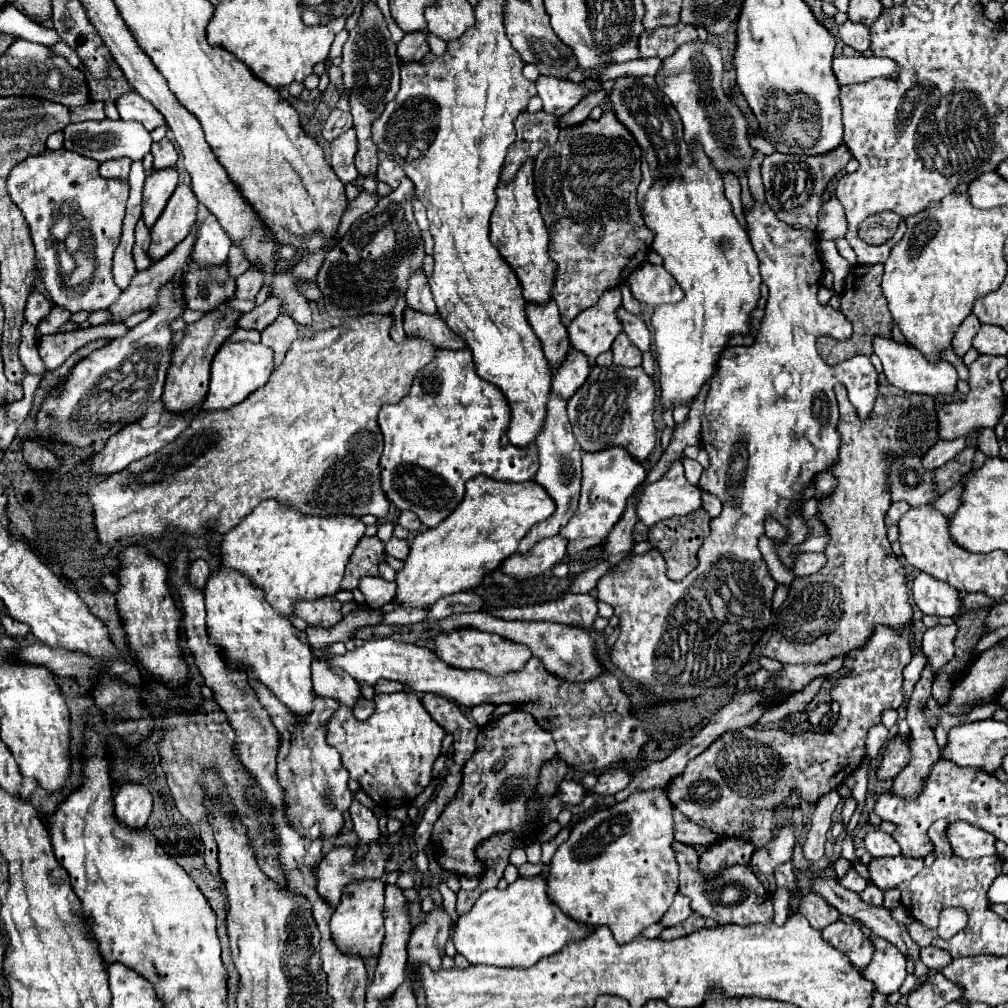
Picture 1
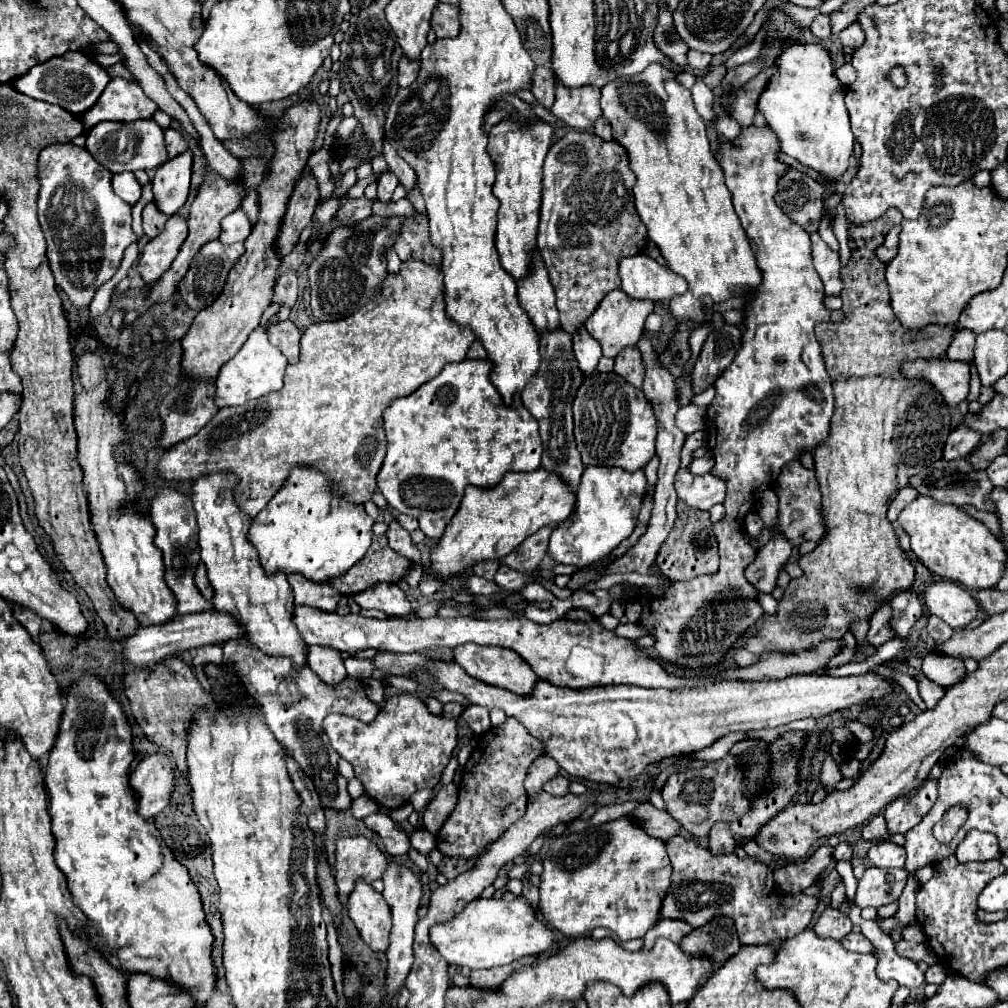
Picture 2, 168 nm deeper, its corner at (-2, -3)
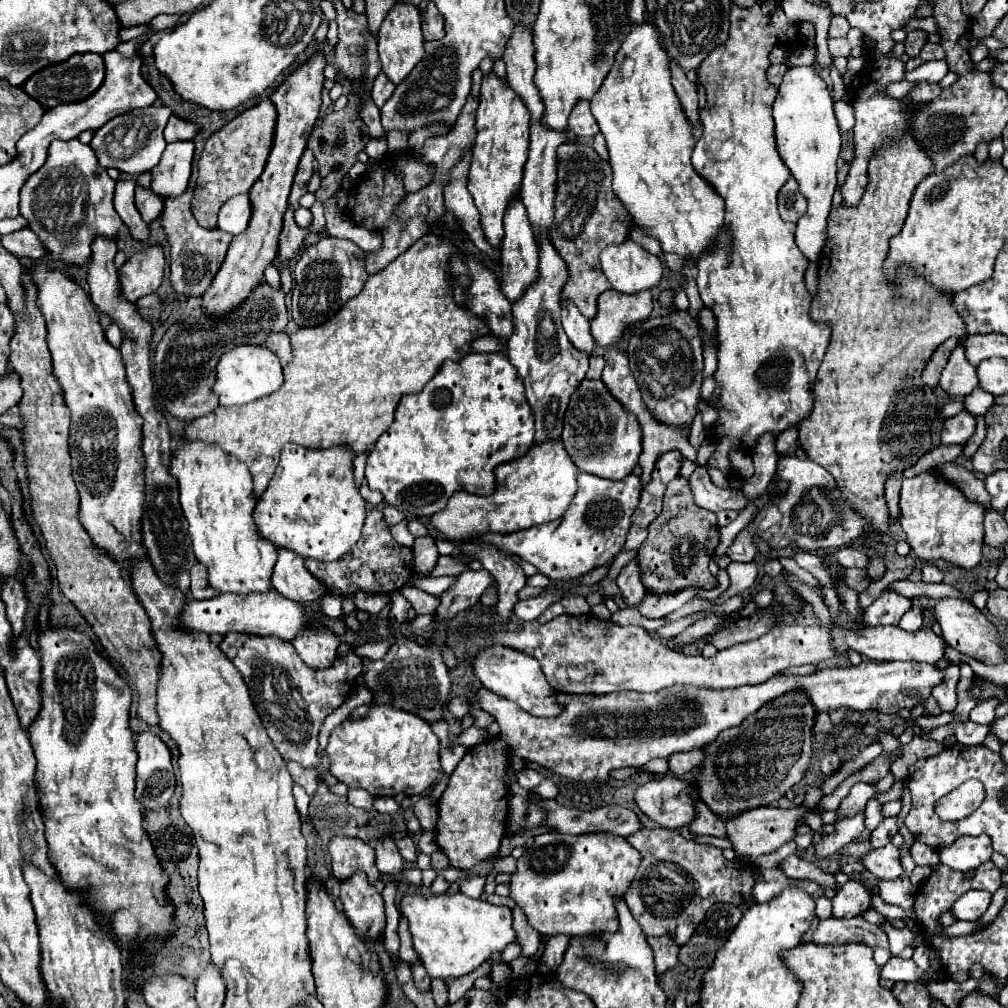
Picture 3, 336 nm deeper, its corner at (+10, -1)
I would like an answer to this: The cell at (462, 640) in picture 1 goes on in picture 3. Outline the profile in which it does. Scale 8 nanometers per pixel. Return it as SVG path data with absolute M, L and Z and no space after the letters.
M503 645L485 647L479 651L479 655L475 659L471 659L471 667L473 667L473 675L487 689L517 703L523 711L527 711L535 717L553 717L561 711L555 701L555 689L547 683L539 663L525 653L517 653L515 649L503 647Z

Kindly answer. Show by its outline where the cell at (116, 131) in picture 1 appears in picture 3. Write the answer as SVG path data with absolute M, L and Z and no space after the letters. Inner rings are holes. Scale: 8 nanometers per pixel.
M145 107L143 111L129 111L125 115L119 115L119 117L107 121L103 127L99 127L93 133L93 139L91 139L91 149L95 151L99 165L103 165L105 169L115 167L115 169L119 169L123 173L131 173L131 175L141 175L145 171L151 171L159 163L161 153L165 151L165 145L167 145L163 139L163 129L167 125L169 115L171 115L171 109L167 109L167 107L159 107L159 109ZM139 123L143 129L141 137L139 137L139 129L137 129Z

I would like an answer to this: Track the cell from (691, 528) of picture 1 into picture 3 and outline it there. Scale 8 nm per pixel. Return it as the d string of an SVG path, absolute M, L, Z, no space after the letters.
M683 477L673 479L663 495L663 509L659 517L651 523L647 541L637 551L641 581L647 591L663 595L677 593L689 585L699 585L711 589L715 585L713 575L709 573L709 561L719 545L719 527L715 513L699 509L693 499L689 485Z

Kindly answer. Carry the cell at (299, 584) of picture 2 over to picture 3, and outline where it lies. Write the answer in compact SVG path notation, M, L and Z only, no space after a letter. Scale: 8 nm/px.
M279 549L279 559L273 569L273 587L283 597L303 605L315 603L327 593L327 587L307 571L303 559L287 549Z

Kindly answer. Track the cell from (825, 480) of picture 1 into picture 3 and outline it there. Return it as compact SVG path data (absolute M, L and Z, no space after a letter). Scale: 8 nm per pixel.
M789 427L776 439L776 451L781 456L794 456L798 448L798 428Z

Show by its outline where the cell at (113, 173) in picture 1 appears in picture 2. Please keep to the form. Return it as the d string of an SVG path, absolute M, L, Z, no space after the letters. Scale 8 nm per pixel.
M115 173L113 175L113 189L131 207L141 199L141 185L137 183L133 173Z

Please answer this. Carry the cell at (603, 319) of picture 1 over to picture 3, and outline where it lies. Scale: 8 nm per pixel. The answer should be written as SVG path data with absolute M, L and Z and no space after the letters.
M609 289L599 295L597 315L591 319L591 335L597 345L611 347L621 339L627 325L647 319L651 311L653 301L649 291L623 295L615 289Z

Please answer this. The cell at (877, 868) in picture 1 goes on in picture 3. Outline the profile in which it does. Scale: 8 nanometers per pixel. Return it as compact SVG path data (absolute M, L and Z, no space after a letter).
M855 873L845 885L837 889L833 897L833 915L837 919L851 919L871 907L873 891L865 885L863 873Z

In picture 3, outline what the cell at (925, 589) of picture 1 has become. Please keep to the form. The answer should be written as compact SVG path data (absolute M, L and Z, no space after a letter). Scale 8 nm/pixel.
M943 597L935 603L935 619L943 629L945 641L953 649L957 649L973 659L979 659L985 665L997 665L997 663L1005 661L1005 651L1001 647L1001 635L995 631L995 627L987 619L987 615L981 613L971 601L959 599L959 597Z

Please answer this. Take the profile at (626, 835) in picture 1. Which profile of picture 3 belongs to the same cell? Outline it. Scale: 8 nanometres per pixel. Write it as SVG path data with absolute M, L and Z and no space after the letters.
M543 833L535 837L535 843L527 853L517 861L517 871L511 875L511 893L509 897L523 909L529 919L529 925L541 935L591 935L591 933L615 933L619 929L617 919L617 901L623 899L635 873L639 869L639 851L627 843L627 839L611 833Z

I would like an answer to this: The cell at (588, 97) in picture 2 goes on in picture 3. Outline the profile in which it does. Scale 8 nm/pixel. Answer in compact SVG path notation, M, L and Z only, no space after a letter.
M579 101L579 105L575 105L567 125L579 137L593 137L599 131L597 121L589 111L589 101Z

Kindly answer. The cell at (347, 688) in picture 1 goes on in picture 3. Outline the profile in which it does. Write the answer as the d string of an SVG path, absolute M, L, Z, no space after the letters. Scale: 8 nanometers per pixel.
M307 629L293 641L297 655L313 669L329 669L335 663L337 645L337 637L323 629Z

